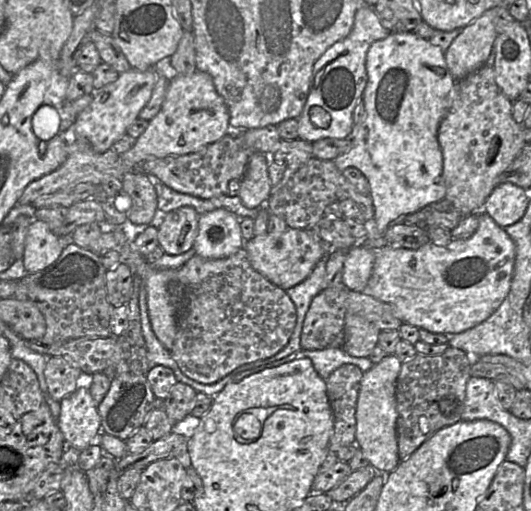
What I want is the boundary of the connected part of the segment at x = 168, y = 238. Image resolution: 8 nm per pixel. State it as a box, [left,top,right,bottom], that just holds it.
[158,206,199,255]

